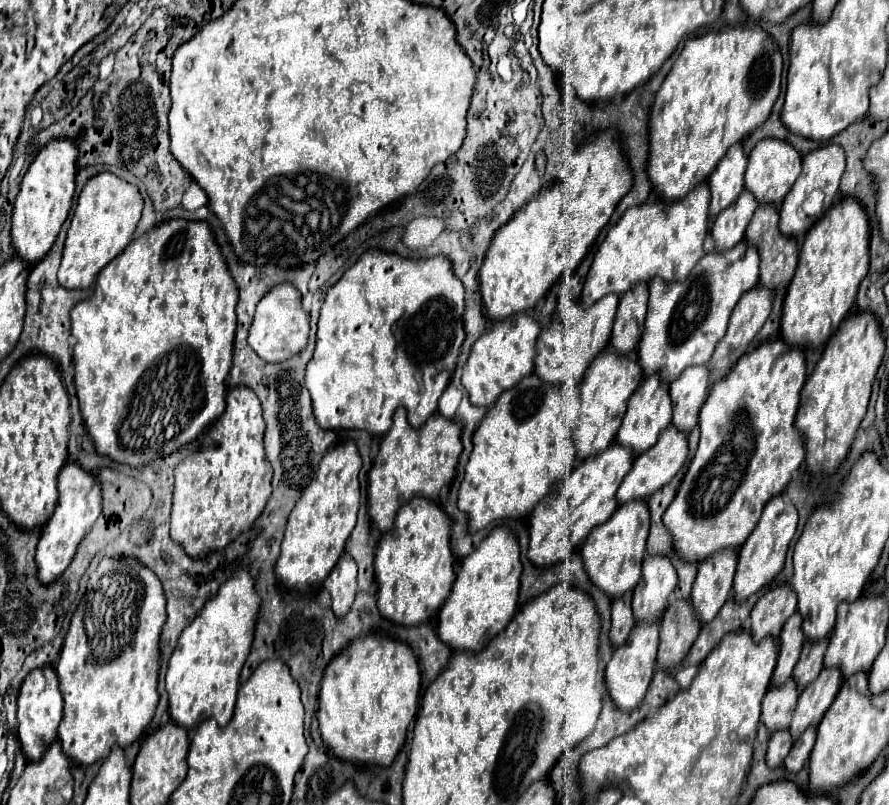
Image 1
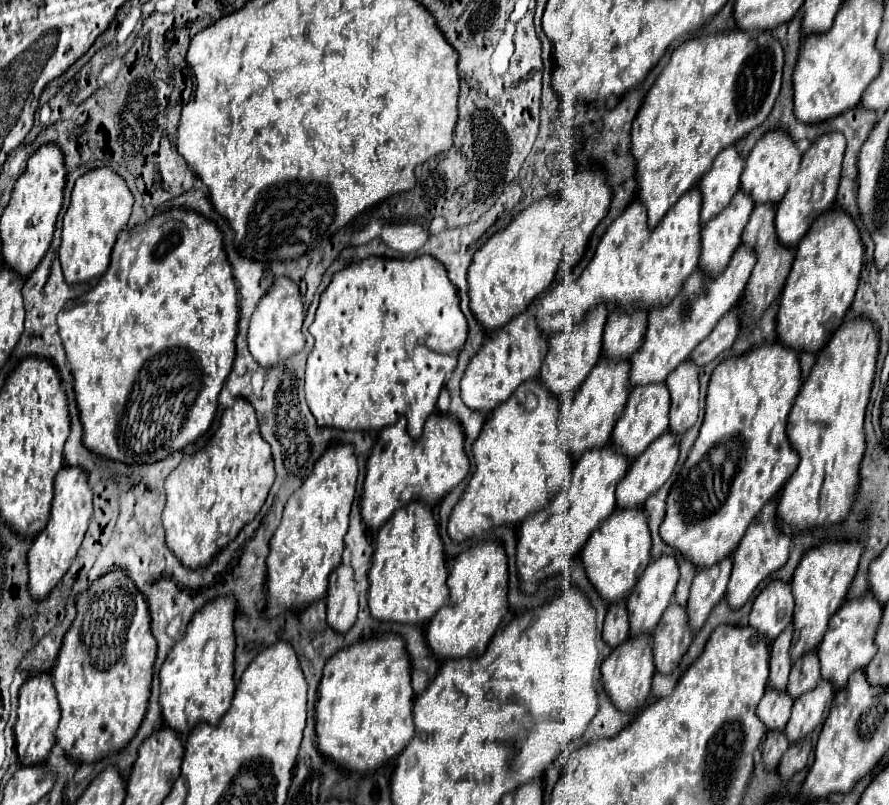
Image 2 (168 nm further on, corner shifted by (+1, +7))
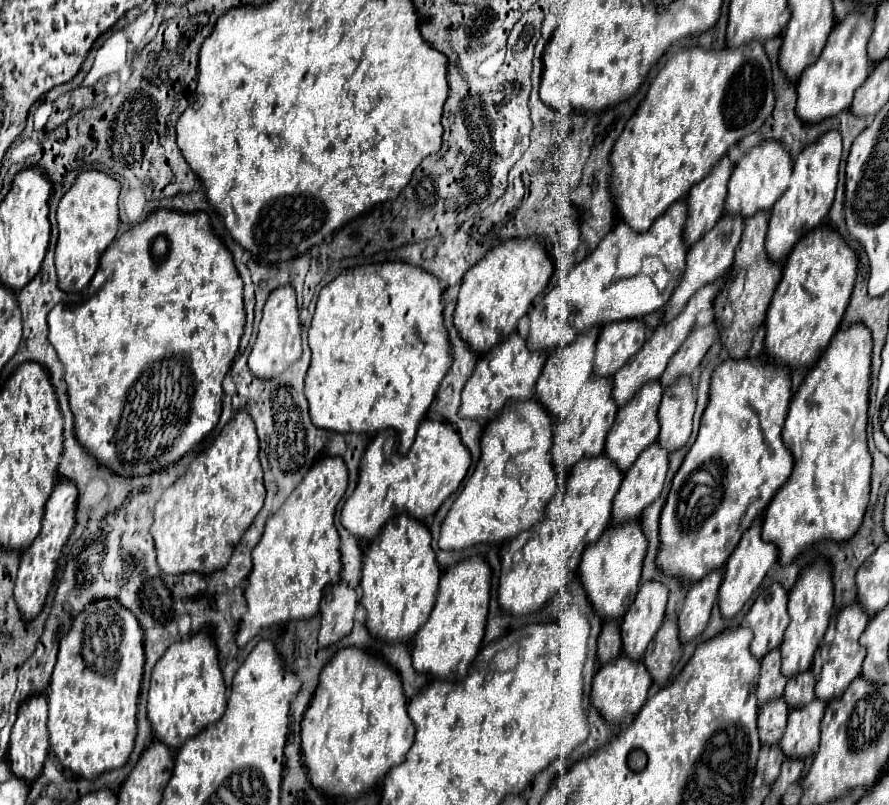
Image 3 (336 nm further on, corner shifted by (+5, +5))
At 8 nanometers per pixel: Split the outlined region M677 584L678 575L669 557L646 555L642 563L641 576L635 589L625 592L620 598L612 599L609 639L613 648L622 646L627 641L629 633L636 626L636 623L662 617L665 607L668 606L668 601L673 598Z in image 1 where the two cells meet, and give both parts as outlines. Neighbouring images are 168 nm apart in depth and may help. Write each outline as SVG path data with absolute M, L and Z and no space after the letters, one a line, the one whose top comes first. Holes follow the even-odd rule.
M646 555L641 576L632 590L632 611L636 623L662 617L677 584L678 575L669 557Z
M627 591L620 598L612 599L609 639L613 648L622 646L627 641L631 629L636 626L632 597L632 591Z

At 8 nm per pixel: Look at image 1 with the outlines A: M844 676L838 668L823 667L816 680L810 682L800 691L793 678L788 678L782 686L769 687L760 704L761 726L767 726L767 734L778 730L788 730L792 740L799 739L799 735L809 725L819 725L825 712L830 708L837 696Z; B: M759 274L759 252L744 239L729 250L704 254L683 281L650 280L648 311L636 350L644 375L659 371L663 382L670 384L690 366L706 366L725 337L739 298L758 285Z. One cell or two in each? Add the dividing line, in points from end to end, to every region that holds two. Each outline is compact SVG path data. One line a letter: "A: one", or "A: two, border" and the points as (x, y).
A: two, border (800, 691), (794, 710), (788, 729)
B: one

